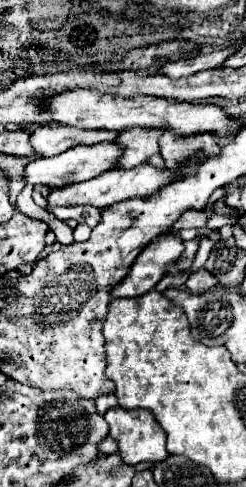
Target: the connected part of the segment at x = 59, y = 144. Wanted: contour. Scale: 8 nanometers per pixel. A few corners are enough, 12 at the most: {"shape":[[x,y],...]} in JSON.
{"shape":[[38,126],[30,146],[44,158],[78,144],[114,140],[112,130]]}

